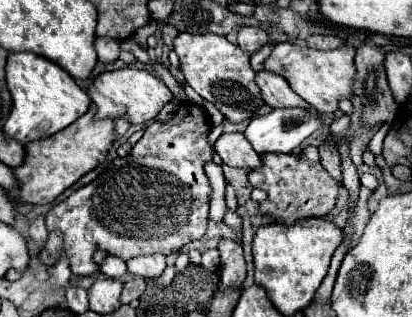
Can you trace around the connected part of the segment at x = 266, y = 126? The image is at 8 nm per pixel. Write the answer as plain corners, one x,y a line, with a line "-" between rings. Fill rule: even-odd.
283,107
255,117
245,129
245,137
259,155
291,153
321,125
321,115
311,117
303,107

